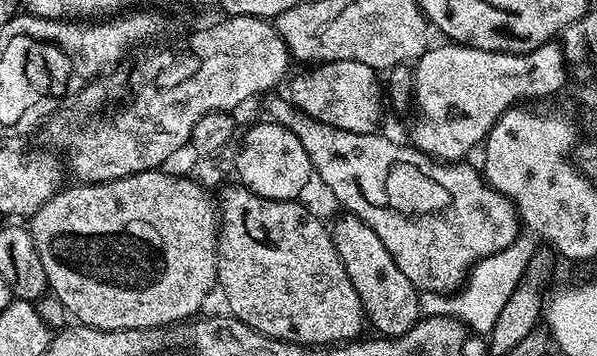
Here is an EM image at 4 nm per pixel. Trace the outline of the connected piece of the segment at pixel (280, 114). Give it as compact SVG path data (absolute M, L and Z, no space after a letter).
M279 94L266 97L267 112L274 123L285 126L297 138L311 159L311 167L320 180L335 195L344 213L361 218L385 242L385 250L397 262L405 278L419 292L442 292L450 294L467 279L467 273L478 260L505 250L513 241L520 239L521 221L519 213L497 190L488 186L478 167L470 168L467 162L444 162L434 160L410 143L398 144L379 132L353 134L353 130L341 130L325 122L317 122L295 107L290 99L283 100Z

